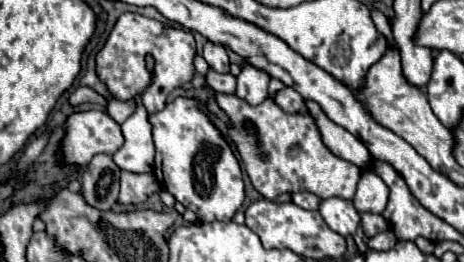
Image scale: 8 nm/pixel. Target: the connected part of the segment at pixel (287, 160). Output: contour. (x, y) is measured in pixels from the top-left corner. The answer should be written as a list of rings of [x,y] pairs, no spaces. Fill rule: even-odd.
[[[219,93],[217,105],[229,115],[231,139],[239,149],[253,187],[265,199],[275,199],[281,193],[297,191],[311,191],[321,199],[353,199],[361,169],[333,155],[325,147],[315,117],[311,113],[287,113],[277,107],[271,97],[267,97],[259,105],[249,105],[237,95]]]

